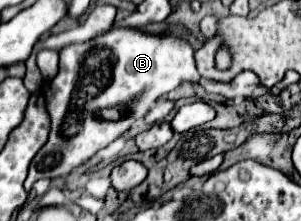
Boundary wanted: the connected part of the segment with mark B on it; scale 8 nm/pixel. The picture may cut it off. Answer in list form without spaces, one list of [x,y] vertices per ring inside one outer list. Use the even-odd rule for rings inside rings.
[[[121,27],[103,33],[93,41],[67,45],[59,51],[59,73],[43,89],[51,115],[51,133],[47,143],[31,161],[25,189],[29,191],[37,179],[55,179],[71,173],[85,159],[93,157],[99,149],[123,135],[135,123],[135,119],[145,117],[149,107],[161,95],[173,91],[181,81],[199,83],[207,93],[221,93],[227,99],[261,97],[265,93],[283,89],[283,85],[277,85],[275,89],[263,87],[257,75],[251,71],[239,73],[231,83],[225,85],[203,79],[201,75],[197,79],[193,48],[187,45],[187,41],[177,37],[155,37],[137,29]],[[107,107],[121,109],[121,117],[117,121],[105,119],[101,109]]]

